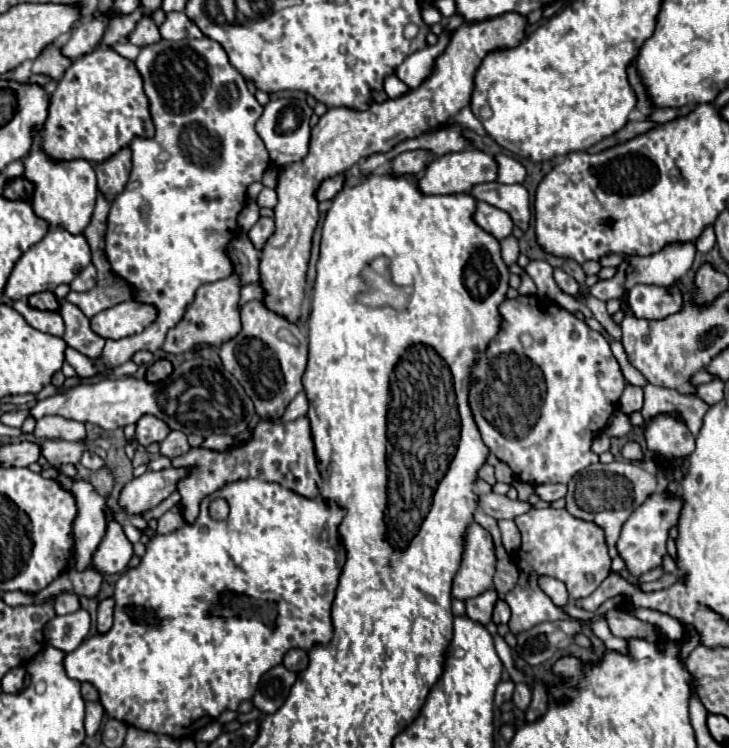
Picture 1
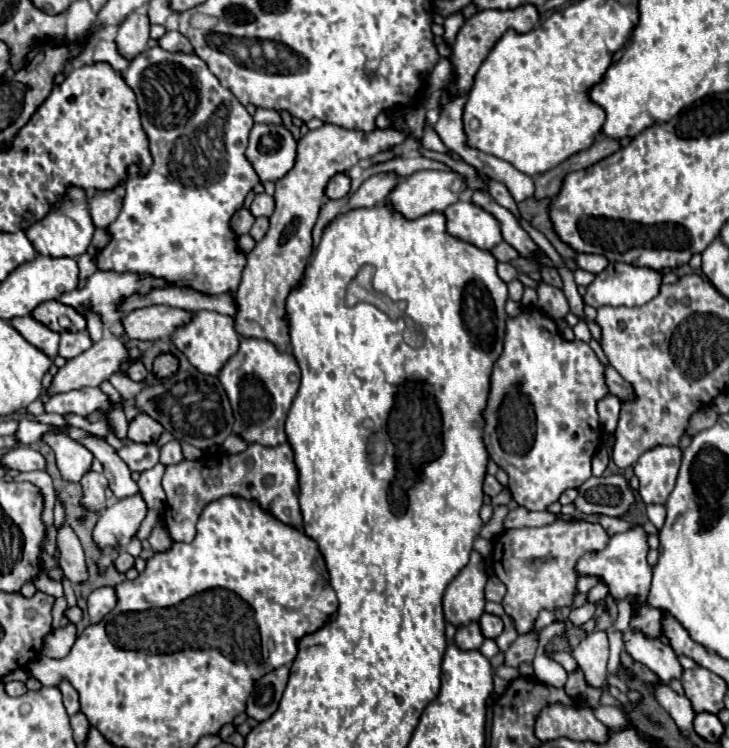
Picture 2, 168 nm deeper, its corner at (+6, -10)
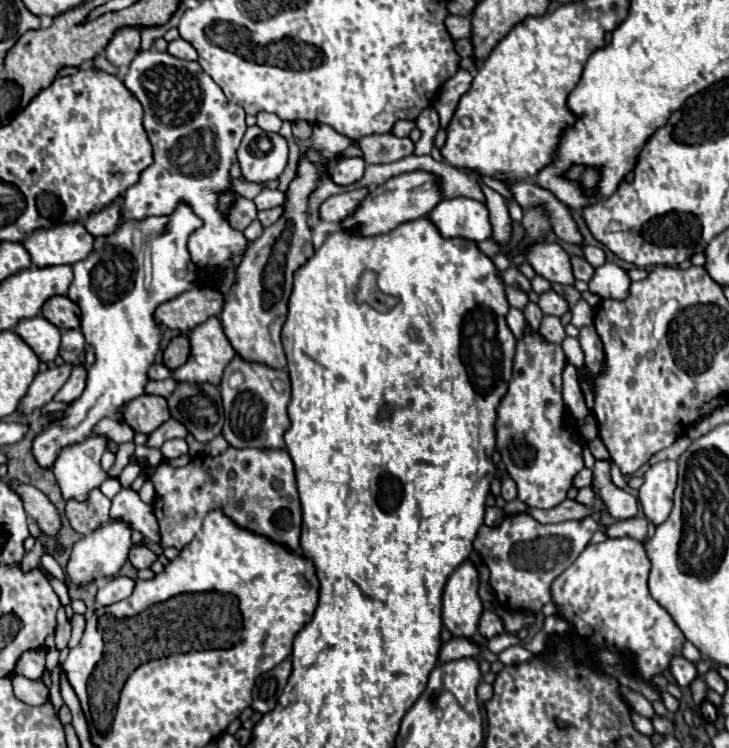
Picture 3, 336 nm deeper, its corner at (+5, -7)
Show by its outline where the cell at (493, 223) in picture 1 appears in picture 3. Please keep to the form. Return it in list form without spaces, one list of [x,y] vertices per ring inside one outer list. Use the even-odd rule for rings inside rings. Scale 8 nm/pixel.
[[[449,198],[439,202],[429,214],[445,238],[467,238],[483,242],[491,238],[489,210],[483,202],[471,198]]]

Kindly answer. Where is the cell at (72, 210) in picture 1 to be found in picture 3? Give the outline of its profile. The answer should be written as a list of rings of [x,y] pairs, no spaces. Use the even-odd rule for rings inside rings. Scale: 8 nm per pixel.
[[[65,222],[31,232],[23,240],[23,246],[39,268],[75,264],[93,250],[93,236],[89,236],[81,222]]]

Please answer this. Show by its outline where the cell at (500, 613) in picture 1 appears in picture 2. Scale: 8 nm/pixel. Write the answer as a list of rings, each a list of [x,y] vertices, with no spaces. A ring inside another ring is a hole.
[[[484,613],[484,615],[480,617],[478,623],[480,623],[482,635],[484,635],[486,639],[496,639],[496,637],[502,633],[502,619],[496,617],[496,615],[488,615],[488,613]]]

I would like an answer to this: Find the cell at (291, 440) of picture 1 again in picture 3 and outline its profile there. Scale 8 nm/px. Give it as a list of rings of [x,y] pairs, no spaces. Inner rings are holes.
[[[233,448],[219,456],[197,456],[187,466],[173,468],[161,462],[153,474],[153,512],[159,522],[161,546],[181,550],[201,530],[207,512],[221,508],[239,526],[263,534],[291,552],[299,552],[301,504],[295,484],[295,470],[287,450]]]

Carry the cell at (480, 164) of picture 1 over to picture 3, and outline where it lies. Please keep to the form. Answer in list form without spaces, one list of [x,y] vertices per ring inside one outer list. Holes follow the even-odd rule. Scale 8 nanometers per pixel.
[[[421,170],[407,172],[373,188],[371,194],[361,202],[361,206],[343,220],[343,228],[357,230],[363,236],[385,234],[403,222],[411,222],[421,216],[427,216],[441,200],[443,200],[443,192],[441,192],[441,182],[437,176],[433,176],[431,172],[421,172]]]

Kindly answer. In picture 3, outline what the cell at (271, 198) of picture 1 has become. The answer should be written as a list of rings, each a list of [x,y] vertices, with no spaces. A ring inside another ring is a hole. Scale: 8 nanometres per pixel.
[[[263,190],[253,201],[258,211],[271,209],[285,202],[285,194],[279,190]]]

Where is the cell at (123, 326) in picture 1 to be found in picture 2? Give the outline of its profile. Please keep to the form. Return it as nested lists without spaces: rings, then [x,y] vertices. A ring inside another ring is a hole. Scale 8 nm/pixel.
[[[150,305],[134,309],[124,317],[124,329],[130,339],[156,341],[170,337],[178,327],[190,323],[192,313],[168,305]]]

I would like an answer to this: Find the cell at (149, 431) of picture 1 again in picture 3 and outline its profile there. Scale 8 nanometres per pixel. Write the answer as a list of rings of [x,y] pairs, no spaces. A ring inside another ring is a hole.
[[[147,394],[137,396],[127,404],[123,418],[135,432],[151,434],[165,420],[169,420],[167,402],[161,396],[147,396]]]

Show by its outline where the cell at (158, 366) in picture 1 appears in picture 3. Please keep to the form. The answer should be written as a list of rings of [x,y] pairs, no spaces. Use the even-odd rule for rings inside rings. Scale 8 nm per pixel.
[[[181,334],[177,338],[173,338],[169,342],[169,346],[165,348],[163,352],[163,364],[169,368],[169,370],[177,370],[179,366],[183,366],[189,358],[189,340],[187,340],[187,334]]]

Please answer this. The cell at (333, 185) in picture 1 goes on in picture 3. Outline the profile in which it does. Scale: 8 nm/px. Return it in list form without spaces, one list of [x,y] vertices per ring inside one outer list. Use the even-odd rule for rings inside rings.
[[[343,158],[331,168],[331,180],[339,186],[349,186],[363,176],[365,162],[363,158]]]

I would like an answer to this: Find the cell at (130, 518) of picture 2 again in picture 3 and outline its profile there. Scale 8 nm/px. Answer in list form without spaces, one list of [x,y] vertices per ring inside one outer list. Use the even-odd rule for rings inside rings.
[[[113,520],[103,524],[101,528],[93,530],[89,536],[85,536],[83,540],[79,540],[73,546],[69,564],[67,564],[67,576],[71,582],[77,584],[87,584],[93,578],[103,578],[103,576],[113,576],[119,572],[119,568],[125,564],[129,550],[133,548],[131,542],[131,528],[129,524],[125,524],[123,520]]]

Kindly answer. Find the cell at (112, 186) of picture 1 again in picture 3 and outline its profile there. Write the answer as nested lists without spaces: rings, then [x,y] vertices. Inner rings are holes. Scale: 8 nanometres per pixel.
[[[115,200],[115,202],[111,202],[107,208],[89,214],[87,220],[83,222],[83,226],[85,226],[87,232],[91,232],[93,236],[107,236],[107,234],[115,232],[117,224],[119,224],[119,210],[121,210],[121,202]]]

